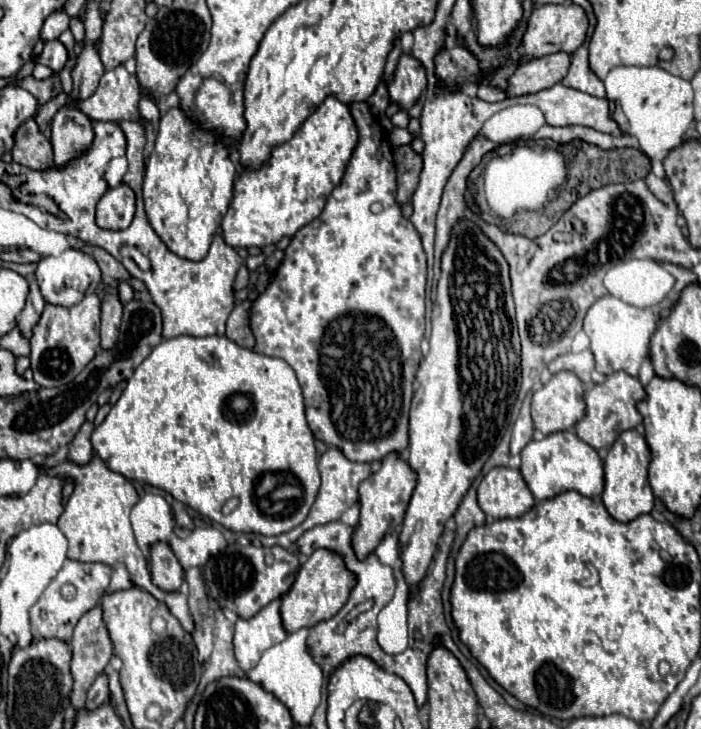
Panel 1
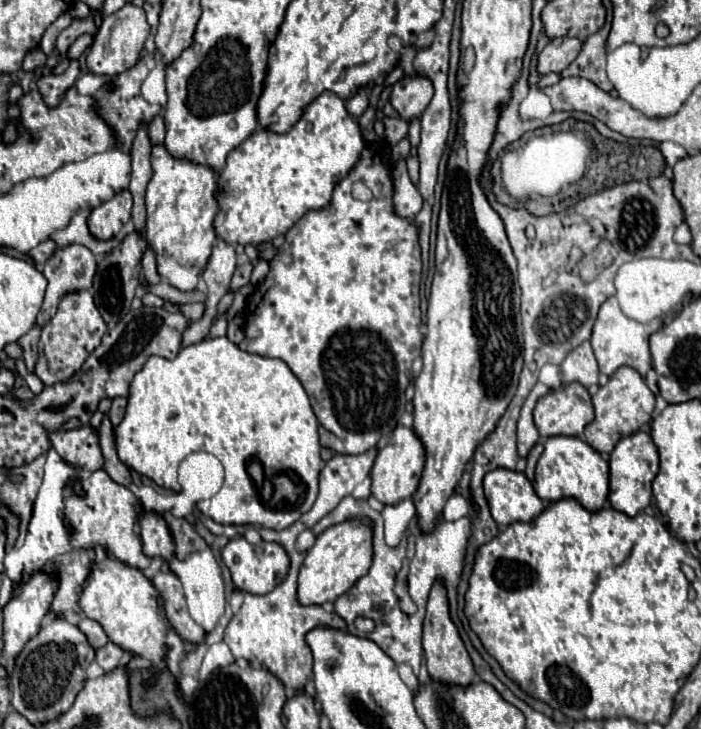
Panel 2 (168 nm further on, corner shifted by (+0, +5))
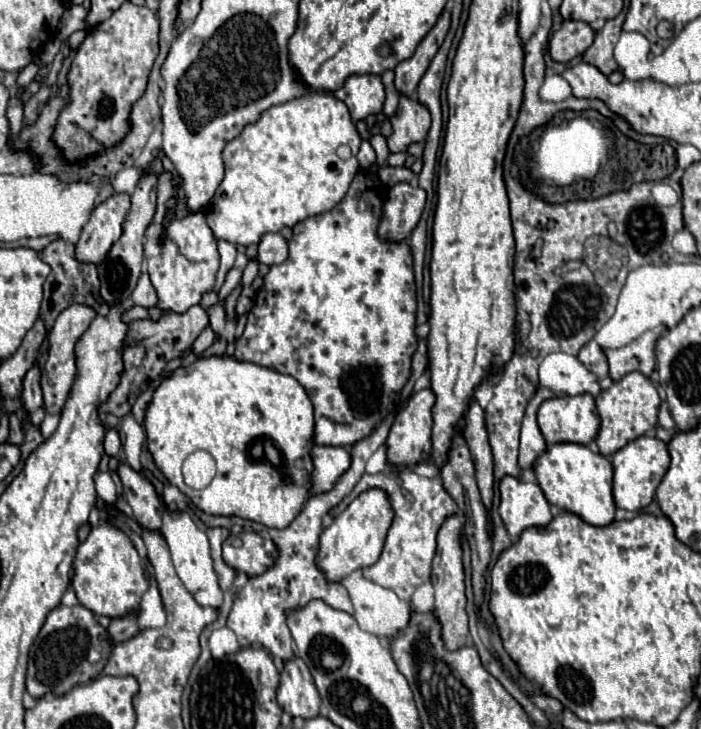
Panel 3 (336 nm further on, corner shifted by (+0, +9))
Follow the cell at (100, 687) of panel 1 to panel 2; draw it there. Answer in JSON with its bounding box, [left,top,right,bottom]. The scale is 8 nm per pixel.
[95,641,123,673]

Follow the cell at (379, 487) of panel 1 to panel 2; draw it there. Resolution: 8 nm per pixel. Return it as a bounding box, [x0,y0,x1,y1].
[371,425,425,505]

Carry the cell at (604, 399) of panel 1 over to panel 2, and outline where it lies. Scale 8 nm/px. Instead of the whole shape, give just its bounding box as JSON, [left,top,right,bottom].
[585,367,655,453]

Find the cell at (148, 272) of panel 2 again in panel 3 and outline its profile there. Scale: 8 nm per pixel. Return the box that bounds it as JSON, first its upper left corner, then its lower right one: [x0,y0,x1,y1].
[131,273,157,309]

